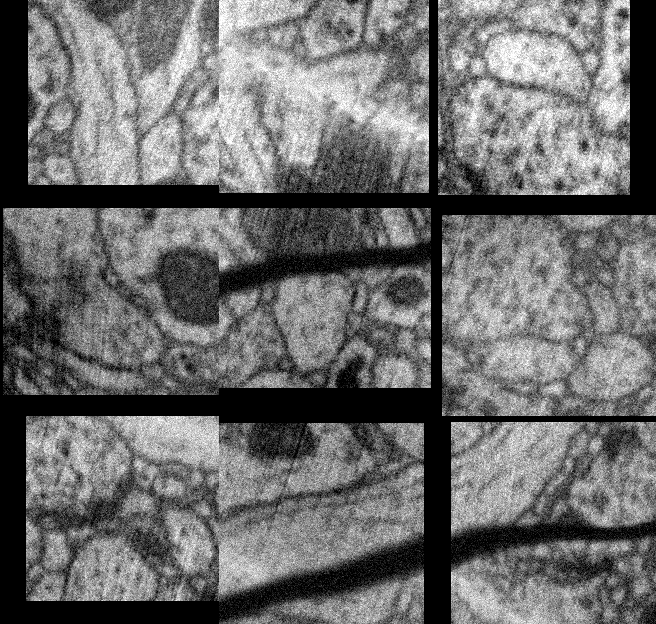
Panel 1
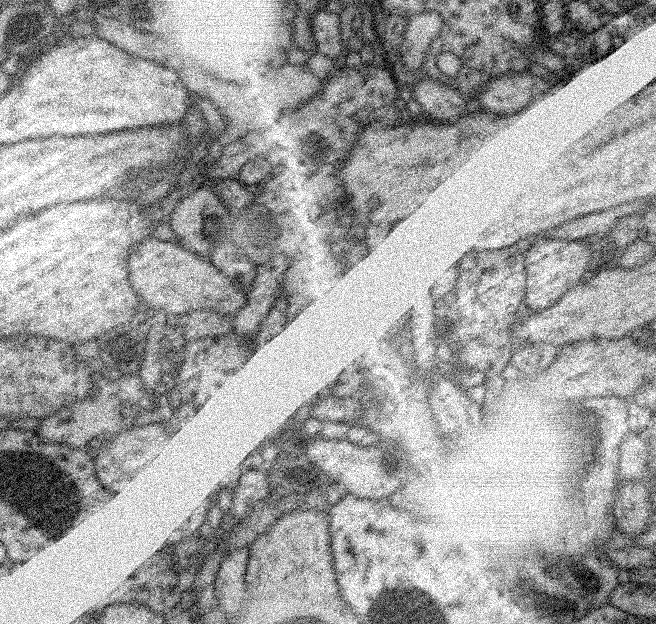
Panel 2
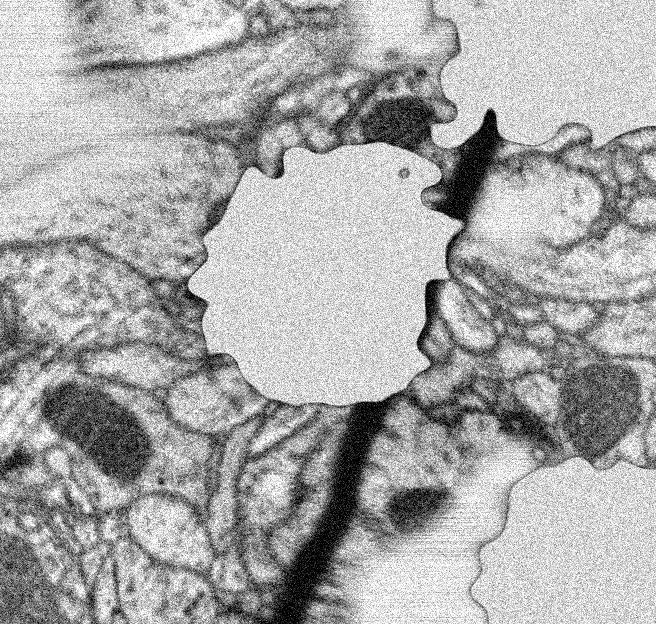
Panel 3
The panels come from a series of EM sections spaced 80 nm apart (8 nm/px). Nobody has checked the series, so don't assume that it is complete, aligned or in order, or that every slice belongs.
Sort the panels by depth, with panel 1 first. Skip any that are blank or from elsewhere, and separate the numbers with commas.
1, 3, 2

